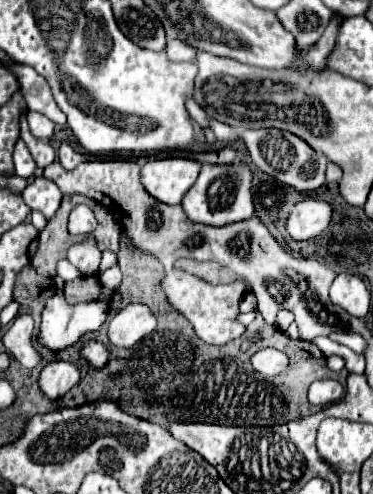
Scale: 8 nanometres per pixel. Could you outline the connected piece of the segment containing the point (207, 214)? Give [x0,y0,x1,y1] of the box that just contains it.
[182,162,254,226]

